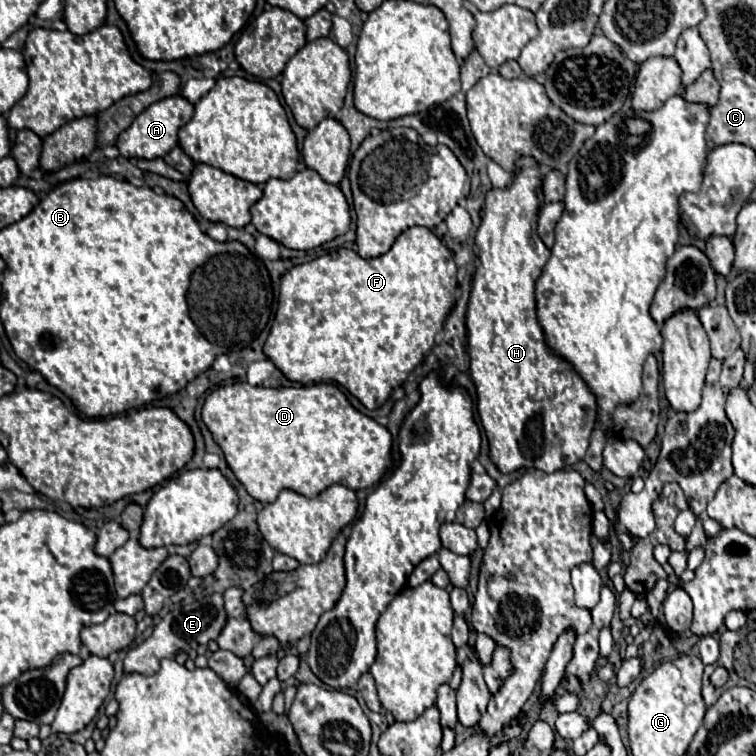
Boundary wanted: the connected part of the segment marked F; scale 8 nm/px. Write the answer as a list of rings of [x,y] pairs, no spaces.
[[[413,226],[409,230],[405,230],[395,244],[391,246],[391,250],[383,256],[365,260],[361,258],[357,252],[349,250],[349,248],[339,248],[333,254],[325,254],[315,258],[313,262],[307,264],[299,264],[293,266],[283,278],[281,278],[281,296],[279,296],[279,308],[277,308],[277,316],[271,328],[271,334],[265,342],[265,354],[269,356],[269,360],[289,378],[301,384],[311,384],[311,382],[335,382],[339,386],[345,386],[353,396],[357,396],[365,408],[375,410],[381,408],[385,404],[385,400],[391,396],[391,392],[401,386],[405,382],[405,378],[409,376],[409,372],[425,358],[425,354],[433,348],[435,344],[435,334],[443,328],[443,322],[449,314],[449,310],[453,308],[453,300],[455,300],[455,288],[457,288],[457,264],[453,260],[453,252],[445,246],[445,242],[433,234],[433,230],[429,228],[421,228],[421,226]]]

